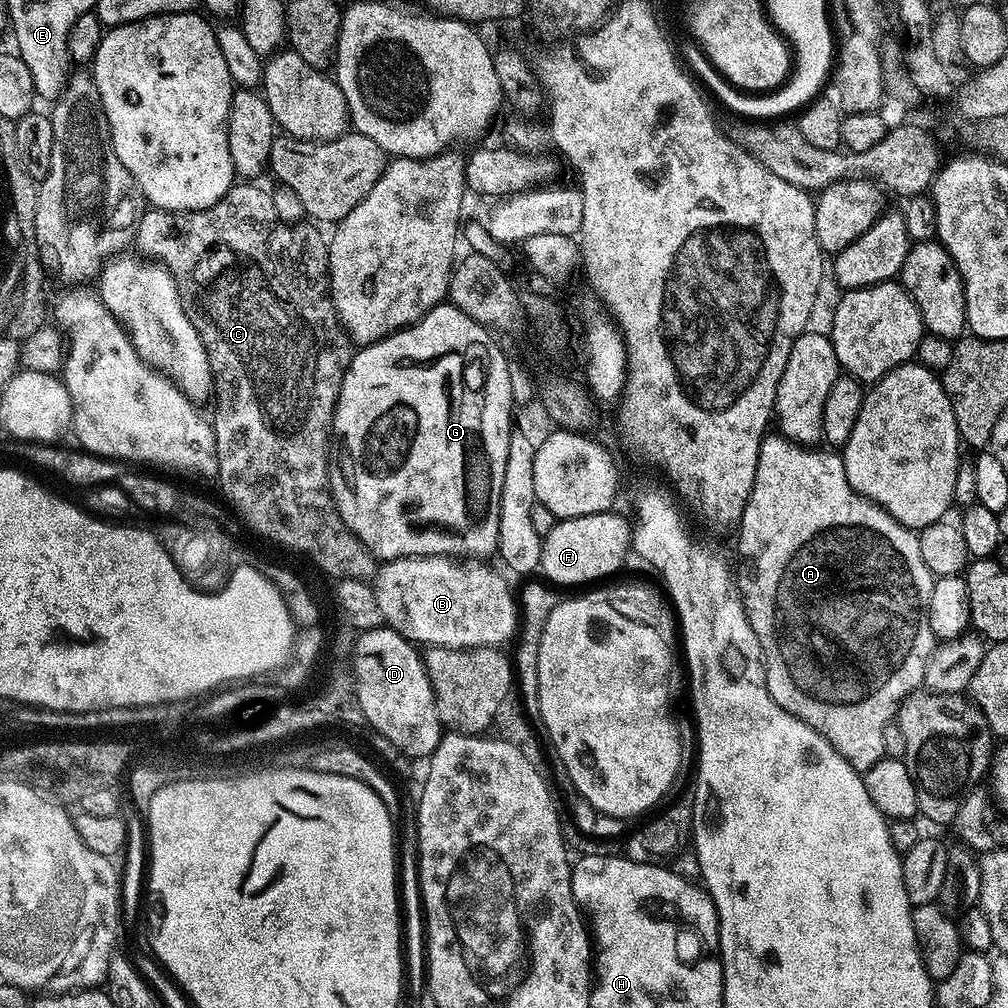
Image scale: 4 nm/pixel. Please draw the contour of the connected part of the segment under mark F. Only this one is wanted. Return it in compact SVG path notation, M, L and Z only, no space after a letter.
M613 510L598 514L586 514L569 520L557 520L554 530L550 530L550 534L542 537L540 542L539 571L544 572L543 579L556 586L559 586L558 584L584 584L580 586L588 586L593 582L604 582L615 577L612 575L623 566L624 559L630 556L632 547L632 524L629 517L627 520L626 517L619 516L618 512Z

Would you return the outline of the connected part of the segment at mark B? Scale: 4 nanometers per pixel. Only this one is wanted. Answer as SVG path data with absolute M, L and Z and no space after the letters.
M403 556L377 567L374 587L384 624L420 646L434 648L496 648L504 646L518 632L518 600L508 584L480 558L443 556Z

